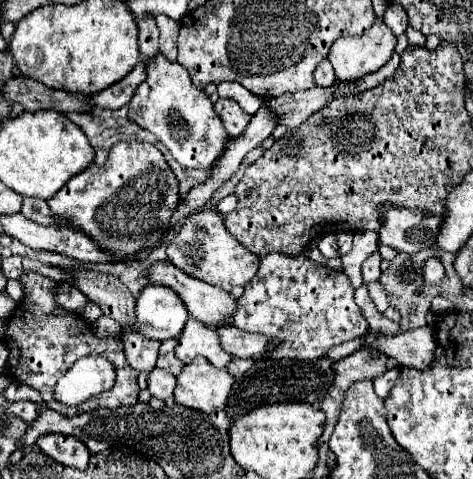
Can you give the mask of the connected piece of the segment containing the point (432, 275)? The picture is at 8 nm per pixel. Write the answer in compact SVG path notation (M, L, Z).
M430 258L424 266L424 286L438 284L444 278L444 266L438 258Z

